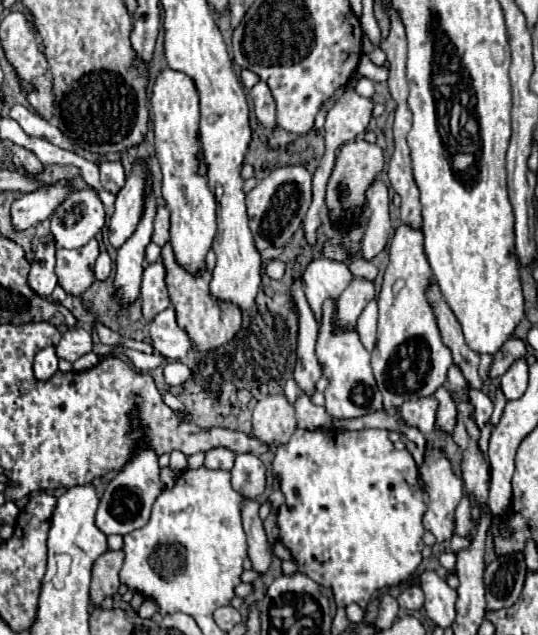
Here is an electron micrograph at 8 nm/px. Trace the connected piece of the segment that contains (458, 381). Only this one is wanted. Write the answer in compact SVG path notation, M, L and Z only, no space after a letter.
M451 366L451 370L447 372L447 384L451 386L451 390L455 390L455 394L463 394L463 386L467 386L467 380L463 378L463 374L459 374L459 366Z

